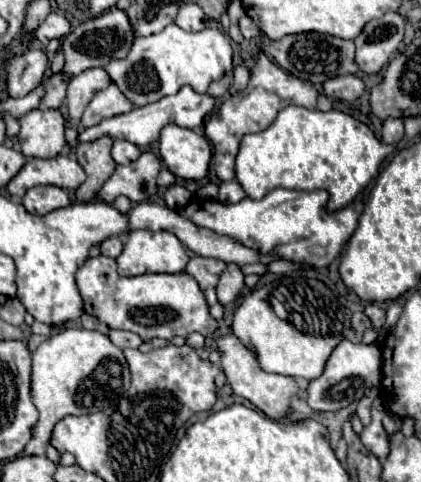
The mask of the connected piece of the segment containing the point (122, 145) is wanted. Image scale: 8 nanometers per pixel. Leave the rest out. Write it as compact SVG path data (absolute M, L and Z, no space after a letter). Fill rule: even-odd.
M114 140L112 158L116 164L128 164L128 162L136 160L136 156L140 156L138 146L134 146L132 142L126 142L126 140Z

